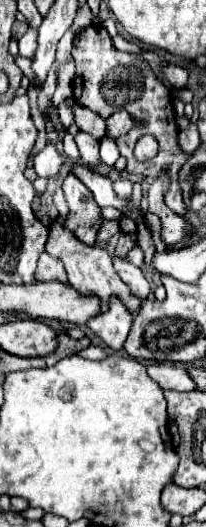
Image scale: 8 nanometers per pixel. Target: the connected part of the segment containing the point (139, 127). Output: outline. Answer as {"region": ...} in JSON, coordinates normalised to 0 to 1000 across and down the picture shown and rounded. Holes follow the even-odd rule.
{"region":[[[432,47],[354,74],[354,104],[374,116],[374,146],[354,154],[364,192],[461,211],[500,226],[539,222],[539,214],[578,207],[617,207],[617,214],[636,214],[646,241],[626,245],[626,252],[607,252],[607,260],[558,264],[578,290],[617,302],[617,324],[646,332],[762,340],[791,321],[820,321],[811,328],[840,347],[820,351],[820,362],[801,366],[801,385],[820,385],[820,393],[859,400],[869,408],[908,408],[917,397],[888,381],[859,332],[879,324],[879,313],[898,313],[898,306],[917,302],[917,290],[879,287],[879,279],[859,275],[869,241],[850,233],[830,173],[762,150],[762,142],[733,135],[733,127],[684,104],[626,104],[626,101],[568,97],[539,82],[539,66],[481,47]],[[704,252],[733,252],[772,268],[772,290],[733,306],[665,306],[646,298],[646,279],[665,264]]]}

